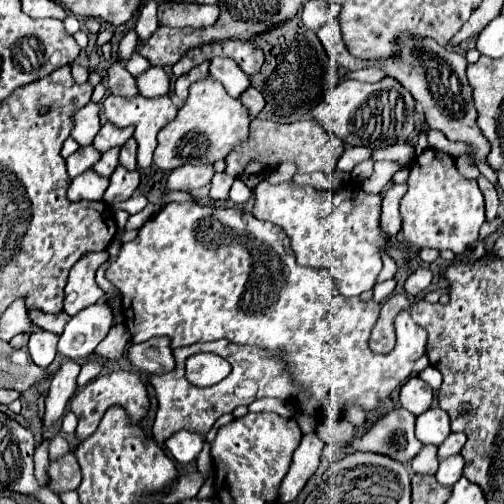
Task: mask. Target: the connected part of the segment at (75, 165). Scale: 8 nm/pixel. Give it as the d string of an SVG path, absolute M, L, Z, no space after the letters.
M84 146L84 148L78 148L74 154L70 154L66 158L66 166L68 166L68 176L70 178L76 178L78 174L90 170L100 158L100 152L94 148L94 146Z

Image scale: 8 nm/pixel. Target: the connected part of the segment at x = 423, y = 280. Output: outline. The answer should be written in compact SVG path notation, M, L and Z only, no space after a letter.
M418 268L416 272L412 272L406 282L404 282L404 292L408 296L416 296L420 294L422 290L426 290L432 282L432 272L428 268Z

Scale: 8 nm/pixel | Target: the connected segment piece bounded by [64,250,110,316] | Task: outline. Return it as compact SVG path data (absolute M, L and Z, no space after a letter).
M108 250L86 254L74 268L70 270L70 278L66 284L66 298L64 298L64 312L68 316L78 314L86 306L96 304L100 298L104 298L104 292L98 288L94 276L96 270L110 258Z

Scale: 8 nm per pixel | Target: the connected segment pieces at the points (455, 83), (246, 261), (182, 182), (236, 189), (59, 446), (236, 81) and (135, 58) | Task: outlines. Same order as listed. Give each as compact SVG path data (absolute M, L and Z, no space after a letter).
M398 40L398 48L400 56L392 58L392 62L378 62L376 66L384 68L388 76L396 78L414 96L414 100L422 104L430 130L442 132L452 142L466 142L470 162L476 166L484 162L490 152L490 144L476 126L478 114L472 100L472 88L466 80L466 58L440 46L436 40Z
M172 202L172 204L166 204L156 216L152 216L148 222L144 222L144 226L138 230L138 236L124 244L120 248L120 254L118 258L106 268L104 276L122 292L122 308L124 308L124 320L126 320L126 328L130 330L132 334L132 342L138 344L138 342L146 342L154 336L168 336L172 340L172 348L180 348L180 346L190 346L190 344L196 344L196 342L212 342L212 340L220 340L220 338L226 338L234 344L250 344L250 346L260 346L260 348L284 348L286 350L286 364L288 364L288 372L292 374L294 382L302 384L306 388L306 394L298 396L294 402L296 402L296 408L316 420L322 418L324 414L324 408L326 408L326 400L332 396L332 408L336 408L336 402L338 402L338 408L344 408L346 404L358 404L362 406L364 410L374 410L380 402L388 400L392 390L396 390L398 386L402 386L404 380L408 380L408 376L412 374L412 364L414 360L418 360L422 354L425 354L426 343L428 334L427 331L418 326L408 312L400 312L396 318L394 318L394 324L396 326L396 346L390 354L374 354L370 348L368 348L368 338L370 338L370 332L378 320L378 314L380 314L380 304L370 300L370 302L362 302L360 298L344 298L340 292L338 292L338 286L336 282L332 280L332 274L322 268L322 270L316 270L316 268L306 268L306 266L300 266L296 262L296 256L290 248L290 238L282 232L282 228L278 228L276 224L270 224L270 222L262 222L262 220L256 220L250 212L238 212L236 208L212 208L212 206L202 206L202 204L196 204L196 202Z
M196 164L196 166L180 166L176 170L172 170L166 190L184 190L190 192L194 188L200 188L204 184L208 184L214 176L214 166L212 164Z
M236 179L229 191L229 198L235 203L247 201L253 194L253 190L248 188L240 179Z
M60 434L52 436L52 438L50 438L50 456L52 456L52 458L60 458L60 456L64 456L66 452L70 452L68 442L66 442Z
M216 56L210 60L210 76L226 88L232 98L238 98L250 86L250 78L238 68L238 64L228 56Z
M132 54L132 56L128 58L128 62L124 64L124 68L126 68L132 76L138 76L140 72L148 70L148 66L150 66L150 64L146 64L146 60L144 60L142 56L138 56L138 54Z

